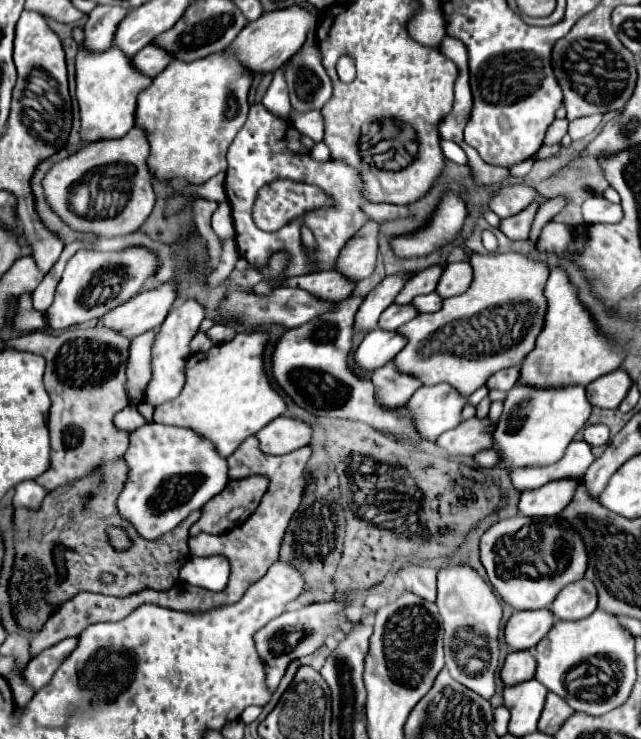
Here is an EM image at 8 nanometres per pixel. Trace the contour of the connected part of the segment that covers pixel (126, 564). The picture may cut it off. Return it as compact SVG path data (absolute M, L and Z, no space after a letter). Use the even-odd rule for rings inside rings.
M124 459L102 463L102 467L88 473L88 477L50 491L44 497L40 509L16 509L16 561L10 579L10 599L16 621L24 629L40 631L48 617L60 607L60 603L72 599L72 595L80 591L126 597L142 589L166 591L178 581L180 567L190 559L188 529L194 525L194 521L200 519L200 511L188 515L188 519L184 519L184 523L174 527L168 535L148 541L116 511L116 499L124 487L126 477L128 465ZM112 525L122 527L132 537L134 545L128 551L114 551L108 545L106 529ZM98 541L102 545L98 545ZM56 545L64 545L68 549L64 579L58 579L54 567L52 551ZM102 573L112 573L114 583L102 583Z

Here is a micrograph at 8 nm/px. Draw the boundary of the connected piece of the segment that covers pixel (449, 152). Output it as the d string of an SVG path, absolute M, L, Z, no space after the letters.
M440 141L440 145L442 145L444 155L446 155L450 161L454 161L454 163L458 163L458 165L466 165L466 163L468 163L466 153L462 151L460 145L456 145L456 143L452 143L452 141Z

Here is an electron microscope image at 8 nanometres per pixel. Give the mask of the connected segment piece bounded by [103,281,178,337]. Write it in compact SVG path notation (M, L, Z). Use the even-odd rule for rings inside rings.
M162 283L156 289L138 293L124 305L112 309L103 317L105 327L120 331L126 337L142 335L164 323L172 303L178 297L176 283Z

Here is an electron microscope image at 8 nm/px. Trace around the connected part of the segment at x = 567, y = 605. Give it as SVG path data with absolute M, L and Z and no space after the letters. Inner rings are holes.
M580 579L564 587L554 599L550 609L558 619L576 621L594 613L596 605L598 605L598 593L596 593L594 583L588 579Z

